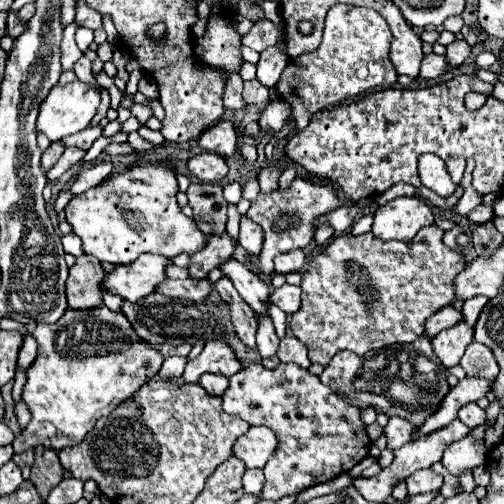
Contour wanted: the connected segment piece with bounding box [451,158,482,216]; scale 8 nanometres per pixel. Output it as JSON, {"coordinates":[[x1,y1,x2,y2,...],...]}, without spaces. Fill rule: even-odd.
{"coordinates":[[472,158,467,160,466,170,460,185,464,188,464,196,458,201,458,203,451,210,453,213,459,214,461,216,466,216,470,210,474,210,476,206,482,204,482,196,476,194,472,190,471,185,471,172,474,169,475,162]]}

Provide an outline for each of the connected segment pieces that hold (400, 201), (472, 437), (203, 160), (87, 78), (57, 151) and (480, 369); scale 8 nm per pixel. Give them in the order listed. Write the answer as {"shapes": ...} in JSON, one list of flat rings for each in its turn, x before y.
{"shapes":[[[400,196,374,212,372,232,376,238,410,242,420,228,432,222,430,206,418,196]],[[486,426,474,428,466,438,450,444,444,450,442,464,454,476,460,476,466,468,476,468,478,464,486,464,488,450,484,448,484,430,486,430]],[[204,152,188,160,188,170,190,170,190,176,200,182,220,182,228,174,228,164,222,156]],[[82,56,73,67,73,70,77,78,88,84,92,84,95,88,98,88,99,92,102,92,103,88,98,85,95,78,92,75,92,61,89,60,86,56]],[[56,140,56,142,52,142,50,144,50,148,42,154,42,166,44,166,44,170,50,170,52,166,54,166,54,162,58,162,58,158,62,156,62,152,64,152,64,142,60,140]],[[472,342,466,348,466,354,464,354,460,366,466,370,468,376,480,376,480,378,488,378,488,380,494,380,500,372,492,350,488,346,482,346,480,342]]]}

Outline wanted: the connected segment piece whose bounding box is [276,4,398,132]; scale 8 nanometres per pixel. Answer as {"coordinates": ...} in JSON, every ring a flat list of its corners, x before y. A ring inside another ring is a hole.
{"coordinates":[[346,4,332,6,326,14,322,44,314,52,290,60,276,86,280,98,292,106,292,118,296,120,294,130,304,130,320,110,338,106,370,90,392,88,398,82,398,74,388,58,390,40,390,28,378,12]]}

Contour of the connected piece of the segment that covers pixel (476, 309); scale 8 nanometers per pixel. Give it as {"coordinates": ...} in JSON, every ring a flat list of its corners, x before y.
{"coordinates":[[474,296,474,298,470,298,470,300,466,300,466,304,464,304,464,316,466,316,466,322,470,324,470,326,474,326,476,324,476,318,478,318,478,314,482,312,482,308,484,308,484,304,488,302,488,298,486,296]]}

